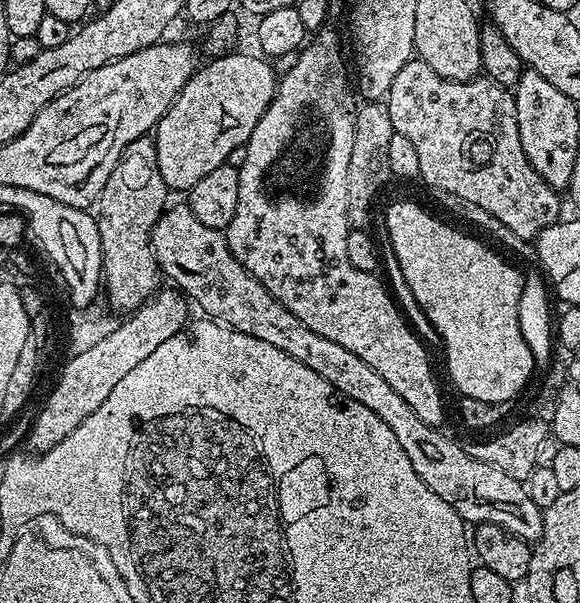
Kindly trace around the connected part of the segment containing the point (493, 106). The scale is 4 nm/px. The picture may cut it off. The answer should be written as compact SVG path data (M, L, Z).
M413 57L403 65L403 69L399 70L399 73L396 73L387 94L387 106L394 132L407 137L407 141L411 141L411 145L415 145L415 154L419 157L420 182L423 181L427 186L434 187L435 190L442 191L445 195L454 195L455 198L462 199L463 202L470 203L471 206L478 207L481 211L486 211L491 218L498 219L515 238L533 241L536 240L539 232L547 229L552 223L556 223L562 218L562 196L554 191L551 185L547 185L547 181L543 181L543 177L539 177L539 173L535 173L531 161L527 161L527 153L523 153L523 141L519 137L517 106L513 96L514 92L510 88L499 85L494 79L488 77L478 77L476 79L468 79L467 81L444 79L439 77L439 73L435 73L435 69L431 69L431 65L427 65L421 59Z

